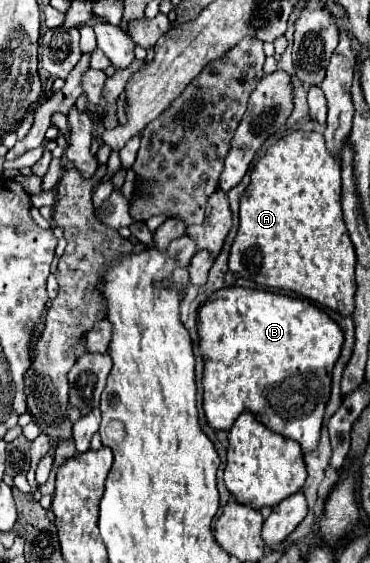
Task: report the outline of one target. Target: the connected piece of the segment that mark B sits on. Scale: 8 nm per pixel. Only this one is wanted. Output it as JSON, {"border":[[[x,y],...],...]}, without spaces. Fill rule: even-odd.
{"border":[[[223,288],[219,290],[213,300],[207,300],[201,310],[199,310],[199,354],[203,356],[205,368],[203,368],[203,410],[205,410],[205,418],[207,424],[215,430],[229,430],[233,426],[233,422],[237,420],[239,414],[243,412],[251,412],[255,414],[269,430],[291,438],[295,442],[301,444],[303,452],[311,452],[317,448],[319,444],[319,432],[321,432],[321,424],[323,424],[323,414],[325,414],[325,406],[329,402],[329,392],[331,392],[331,370],[341,354],[341,346],[343,346],[343,332],[341,328],[329,318],[329,314],[325,314],[323,310],[319,310],[317,306],[313,306],[309,300],[301,300],[301,298],[293,298],[293,296],[285,296],[285,294],[275,294],[275,292],[265,292],[265,290],[245,290],[245,288]]]}

